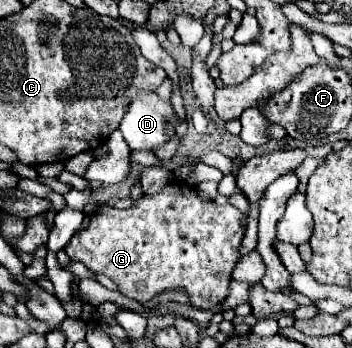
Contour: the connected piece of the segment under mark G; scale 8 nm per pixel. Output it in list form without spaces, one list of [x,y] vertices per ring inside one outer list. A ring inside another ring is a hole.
[[[181,181],[167,183],[155,195],[143,195],[137,203],[125,211],[117,207],[101,207],[91,215],[89,227],[79,235],[73,235],[65,247],[65,253],[73,261],[81,261],[87,269],[107,275],[123,295],[147,303],[165,291],[185,291],[189,305],[197,309],[209,309],[229,295],[231,271],[239,259],[239,247],[245,235],[245,215],[231,203],[219,205],[199,197],[195,187]]]

